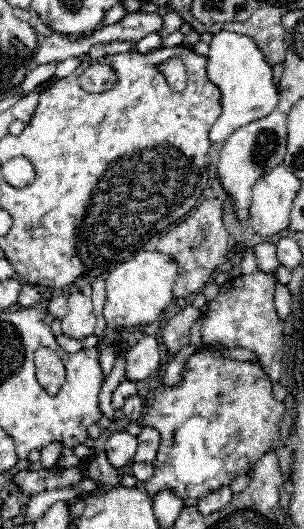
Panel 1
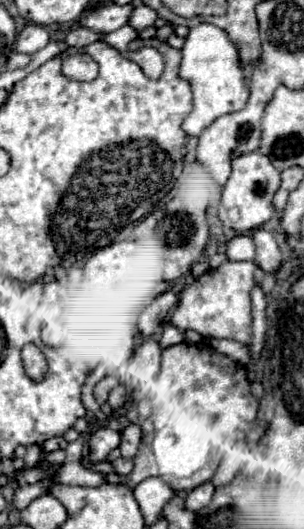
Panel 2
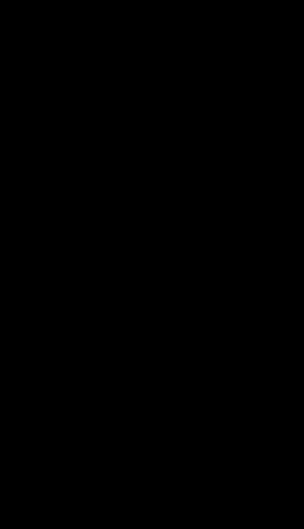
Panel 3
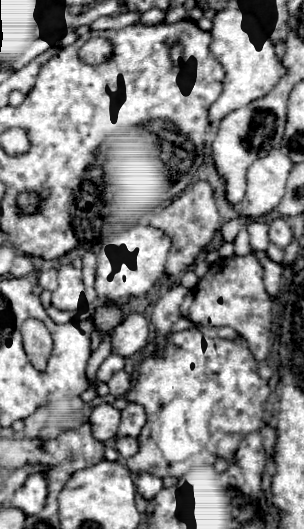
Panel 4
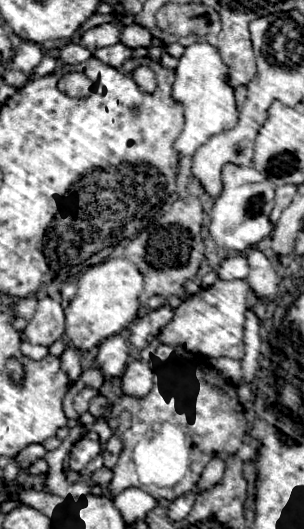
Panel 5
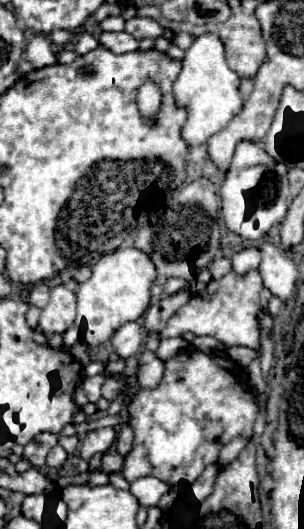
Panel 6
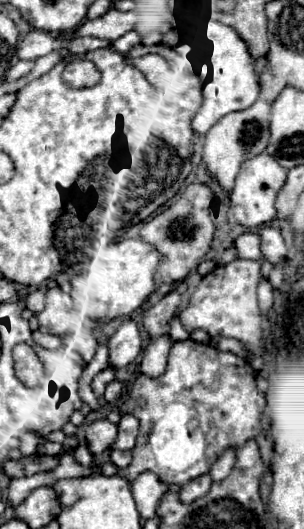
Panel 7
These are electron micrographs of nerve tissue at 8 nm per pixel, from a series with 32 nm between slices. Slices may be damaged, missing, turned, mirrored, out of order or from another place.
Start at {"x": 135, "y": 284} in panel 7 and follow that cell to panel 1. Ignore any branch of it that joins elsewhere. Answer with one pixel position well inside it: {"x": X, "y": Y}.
{"x": 138, "y": 291}

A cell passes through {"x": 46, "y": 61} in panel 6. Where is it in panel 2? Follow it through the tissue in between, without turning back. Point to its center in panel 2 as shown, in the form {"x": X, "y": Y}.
{"x": 35, "y": 37}

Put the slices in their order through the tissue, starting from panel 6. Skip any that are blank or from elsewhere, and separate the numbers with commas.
6, 5, 2, 7, 1, 4

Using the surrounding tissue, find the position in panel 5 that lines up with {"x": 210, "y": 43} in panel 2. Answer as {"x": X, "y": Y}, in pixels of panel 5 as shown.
{"x": 204, "y": 60}

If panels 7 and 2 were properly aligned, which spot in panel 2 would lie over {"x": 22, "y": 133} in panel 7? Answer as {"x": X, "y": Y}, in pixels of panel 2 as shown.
{"x": 19, "y": 126}

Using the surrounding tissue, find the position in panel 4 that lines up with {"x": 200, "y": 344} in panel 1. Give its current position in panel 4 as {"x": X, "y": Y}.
{"x": 188, "y": 322}

